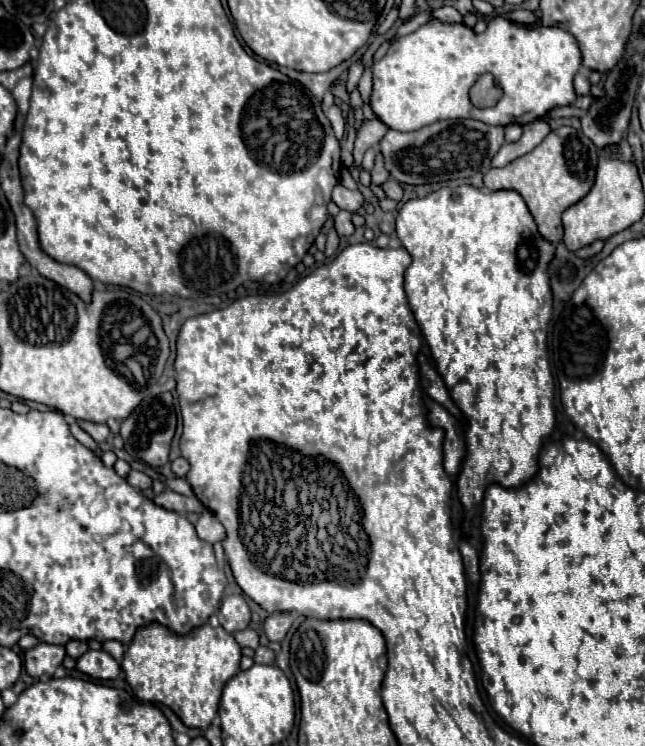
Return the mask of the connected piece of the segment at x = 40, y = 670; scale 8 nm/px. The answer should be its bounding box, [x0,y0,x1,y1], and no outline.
[25,644,65,678]

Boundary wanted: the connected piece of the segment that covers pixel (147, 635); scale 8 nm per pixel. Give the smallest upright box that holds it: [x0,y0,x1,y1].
[121,624,241,730]

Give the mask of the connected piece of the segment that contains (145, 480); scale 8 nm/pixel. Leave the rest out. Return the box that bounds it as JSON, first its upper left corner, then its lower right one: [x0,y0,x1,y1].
[127,470,153,490]

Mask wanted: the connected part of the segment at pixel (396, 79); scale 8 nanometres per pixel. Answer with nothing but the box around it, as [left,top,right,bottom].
[371,16,581,132]

